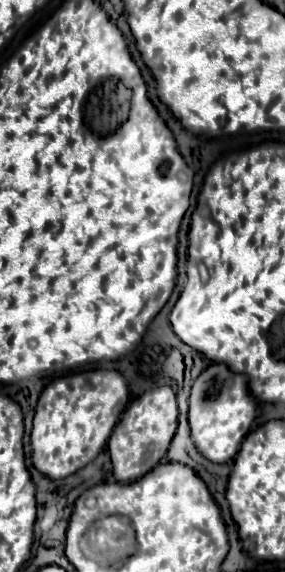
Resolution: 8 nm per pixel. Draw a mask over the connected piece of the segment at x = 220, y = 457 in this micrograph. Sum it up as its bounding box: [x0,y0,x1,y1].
[189,364,255,464]

